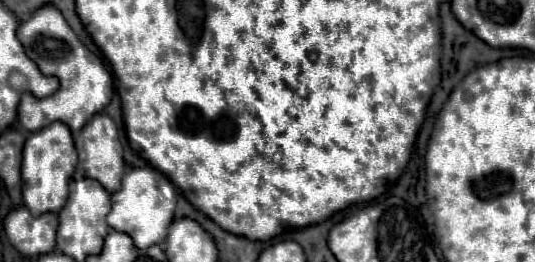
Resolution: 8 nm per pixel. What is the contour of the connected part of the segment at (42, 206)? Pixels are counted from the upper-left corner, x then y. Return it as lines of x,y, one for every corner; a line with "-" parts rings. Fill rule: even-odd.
56,121
38,133
30,133
24,143
24,159
22,159
22,199
32,215
42,213
58,213
68,197
68,181
74,173
78,155
74,149
74,141
70,129

